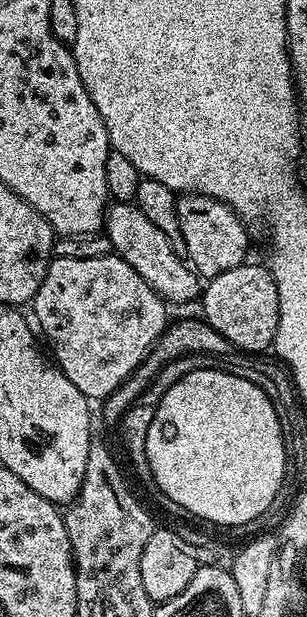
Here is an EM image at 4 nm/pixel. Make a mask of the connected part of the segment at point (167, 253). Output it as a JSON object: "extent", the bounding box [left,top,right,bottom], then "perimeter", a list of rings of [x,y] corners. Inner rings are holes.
{"extent":[103,203,202,306],"perimeter":[[[134,203],[109,204],[104,214],[103,232],[110,239],[112,253],[130,263],[130,267],[134,267],[134,271],[138,271],[138,275],[142,275],[142,279],[146,279],[165,302],[173,306],[184,305],[201,296],[202,281],[196,270],[174,251],[174,247],[170,247],[170,239],[166,239],[166,235],[162,235],[162,231],[158,231],[158,227],[154,227]]]}

